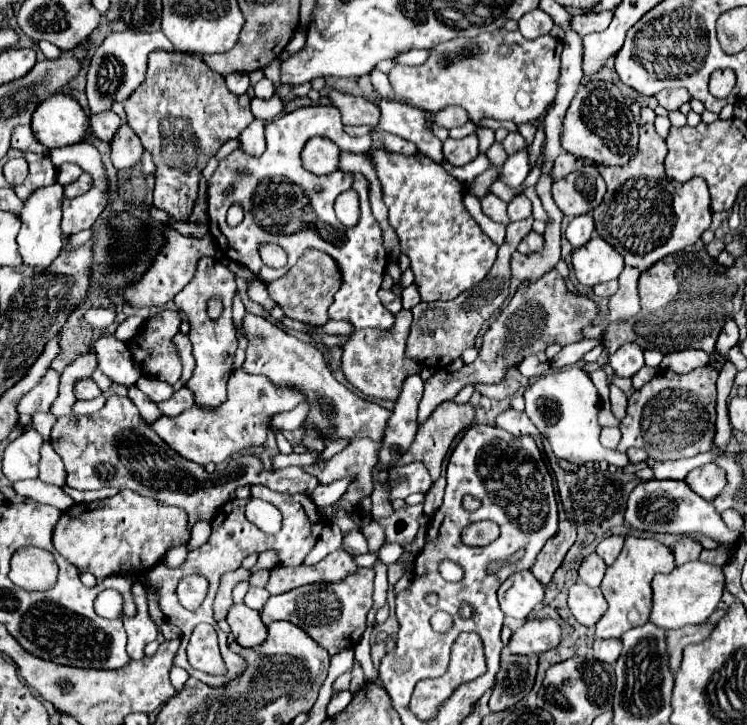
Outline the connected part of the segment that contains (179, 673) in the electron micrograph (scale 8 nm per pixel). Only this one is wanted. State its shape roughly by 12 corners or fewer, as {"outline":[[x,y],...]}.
{"outline":[[171,669],[171,683],[175,695],[183,689],[189,673],[179,669]]}

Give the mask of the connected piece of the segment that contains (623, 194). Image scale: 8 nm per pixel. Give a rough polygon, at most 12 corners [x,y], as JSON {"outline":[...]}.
{"outline":[[641,127],[593,211],[641,271],[711,225],[705,179],[667,181],[665,139]]}

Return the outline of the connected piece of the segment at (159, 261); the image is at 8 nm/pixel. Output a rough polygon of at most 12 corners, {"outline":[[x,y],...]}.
{"outline":[[167,227],[153,267],[125,299],[165,305],[191,279],[201,255],[217,257],[217,241],[183,237]]}

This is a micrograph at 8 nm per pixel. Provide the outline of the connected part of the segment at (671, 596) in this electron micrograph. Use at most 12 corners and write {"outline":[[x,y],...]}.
{"outline":[[703,561],[653,579],[651,623],[705,623],[725,589]]}

